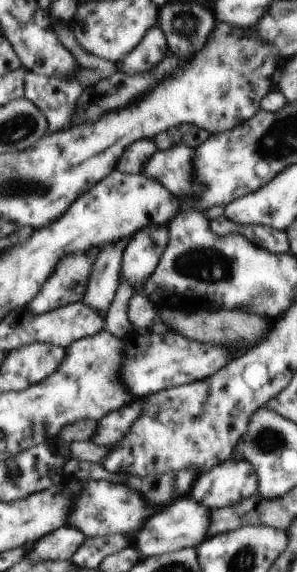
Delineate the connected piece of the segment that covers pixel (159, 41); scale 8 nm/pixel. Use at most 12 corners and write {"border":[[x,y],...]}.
{"border":[[159,28],[123,58],[118,69],[129,76],[151,70],[167,54]]}

